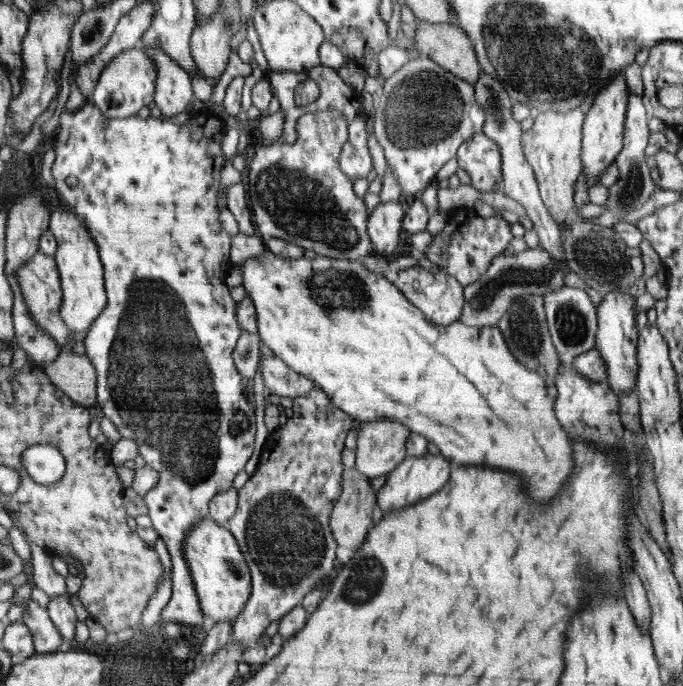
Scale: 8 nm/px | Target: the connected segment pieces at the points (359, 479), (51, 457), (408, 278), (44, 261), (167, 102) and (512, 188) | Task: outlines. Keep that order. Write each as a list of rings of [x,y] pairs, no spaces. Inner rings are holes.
[[[346,469],[346,490],[342,491],[341,498],[329,518],[329,525],[333,536],[337,537],[338,544],[342,547],[356,551],[365,542],[372,526],[372,508],[377,504],[377,493],[371,488],[371,479],[354,469]]]
[[[50,445],[29,447],[23,461],[32,480],[43,485],[60,480],[67,468],[64,455],[58,448]]]
[[[416,266],[399,270],[394,284],[397,284],[405,297],[421,309],[434,324],[449,325],[461,318],[460,312],[463,311],[462,304],[465,304],[465,296],[462,296],[462,286],[456,277],[442,270],[433,273]]]
[[[35,253],[33,261],[23,264],[15,275],[31,317],[59,344],[58,350],[64,351],[63,346],[69,343],[73,335],[64,324],[60,313],[64,293],[55,258],[44,253]]]
[[[141,45],[138,47],[140,49],[144,49],[145,53],[149,54],[149,57],[153,58],[153,60],[155,60],[155,64],[158,66],[157,94],[154,96],[156,106],[160,109],[162,114],[169,119],[174,115],[183,113],[184,108],[186,108],[186,104],[190,104],[190,100],[192,100],[192,86],[190,86],[190,84],[192,84],[192,80],[190,80],[188,72],[185,72],[184,69],[180,68],[180,65],[162,49],[155,49],[154,47],[142,48]]]
[[[480,65],[480,80],[474,84],[478,105],[486,112],[486,121],[484,124],[483,134],[494,140],[496,145],[500,147],[501,158],[501,177],[503,182],[504,192],[517,200],[523,206],[526,214],[534,225],[534,230],[538,233],[540,245],[542,245],[556,261],[564,259],[564,251],[562,247],[562,235],[558,223],[554,222],[554,218],[550,216],[550,212],[546,209],[539,193],[539,184],[533,171],[533,168],[528,164],[524,152],[522,152],[522,130],[520,123],[512,118],[512,106],[514,102],[511,101],[506,90],[502,88],[502,84],[488,76],[484,72],[482,65]]]

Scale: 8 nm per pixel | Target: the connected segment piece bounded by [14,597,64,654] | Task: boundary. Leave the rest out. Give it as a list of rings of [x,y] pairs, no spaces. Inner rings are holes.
[[[31,597],[14,604],[19,603],[28,604],[28,609],[23,611],[20,622],[32,633],[36,652],[48,654],[63,649],[63,638],[50,619],[47,610],[40,607]]]

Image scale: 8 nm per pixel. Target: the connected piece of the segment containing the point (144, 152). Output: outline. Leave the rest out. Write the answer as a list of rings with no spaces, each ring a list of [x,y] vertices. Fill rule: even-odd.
[[[90,101],[82,105],[79,112],[60,114],[59,127],[54,138],[56,147],[55,161],[51,171],[55,178],[55,189],[58,198],[62,202],[62,208],[82,219],[87,225],[89,233],[98,240],[97,248],[102,248],[102,264],[106,264],[105,291],[110,292],[110,304],[106,305],[106,312],[102,313],[102,320],[93,324],[85,337],[86,356],[94,365],[97,374],[97,404],[100,416],[109,418],[116,426],[121,438],[133,440],[139,446],[139,454],[159,474],[157,485],[143,495],[150,517],[151,524],[161,536],[170,557],[171,564],[171,590],[172,594],[168,604],[163,608],[160,626],[168,623],[177,623],[185,630],[192,627],[203,626],[205,616],[202,616],[202,608],[199,596],[194,590],[194,581],[190,576],[186,558],[182,554],[182,546],[185,544],[187,534],[191,526],[195,526],[201,518],[209,514],[209,503],[219,492],[229,490],[234,478],[244,471],[244,465],[252,452],[254,452],[254,432],[256,432],[256,420],[254,420],[254,408],[244,398],[242,388],[242,376],[234,366],[232,360],[232,348],[236,346],[236,340],[242,332],[238,320],[236,302],[232,300],[224,278],[228,276],[230,264],[230,236],[222,230],[218,220],[218,206],[216,206],[216,194],[220,184],[220,172],[224,168],[224,154],[222,154],[222,139],[224,128],[220,128],[220,120],[208,114],[208,110],[200,111],[186,124],[174,124],[164,120],[158,124],[160,130],[156,130],[156,124],[152,124],[154,130],[148,132],[148,120],[140,120],[137,115],[128,118],[104,121],[102,112]]]

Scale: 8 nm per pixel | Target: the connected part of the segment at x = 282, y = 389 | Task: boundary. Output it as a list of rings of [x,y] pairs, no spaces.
[[[275,356],[262,358],[260,368],[266,393],[295,399],[312,390],[314,381],[290,368],[285,361]]]

